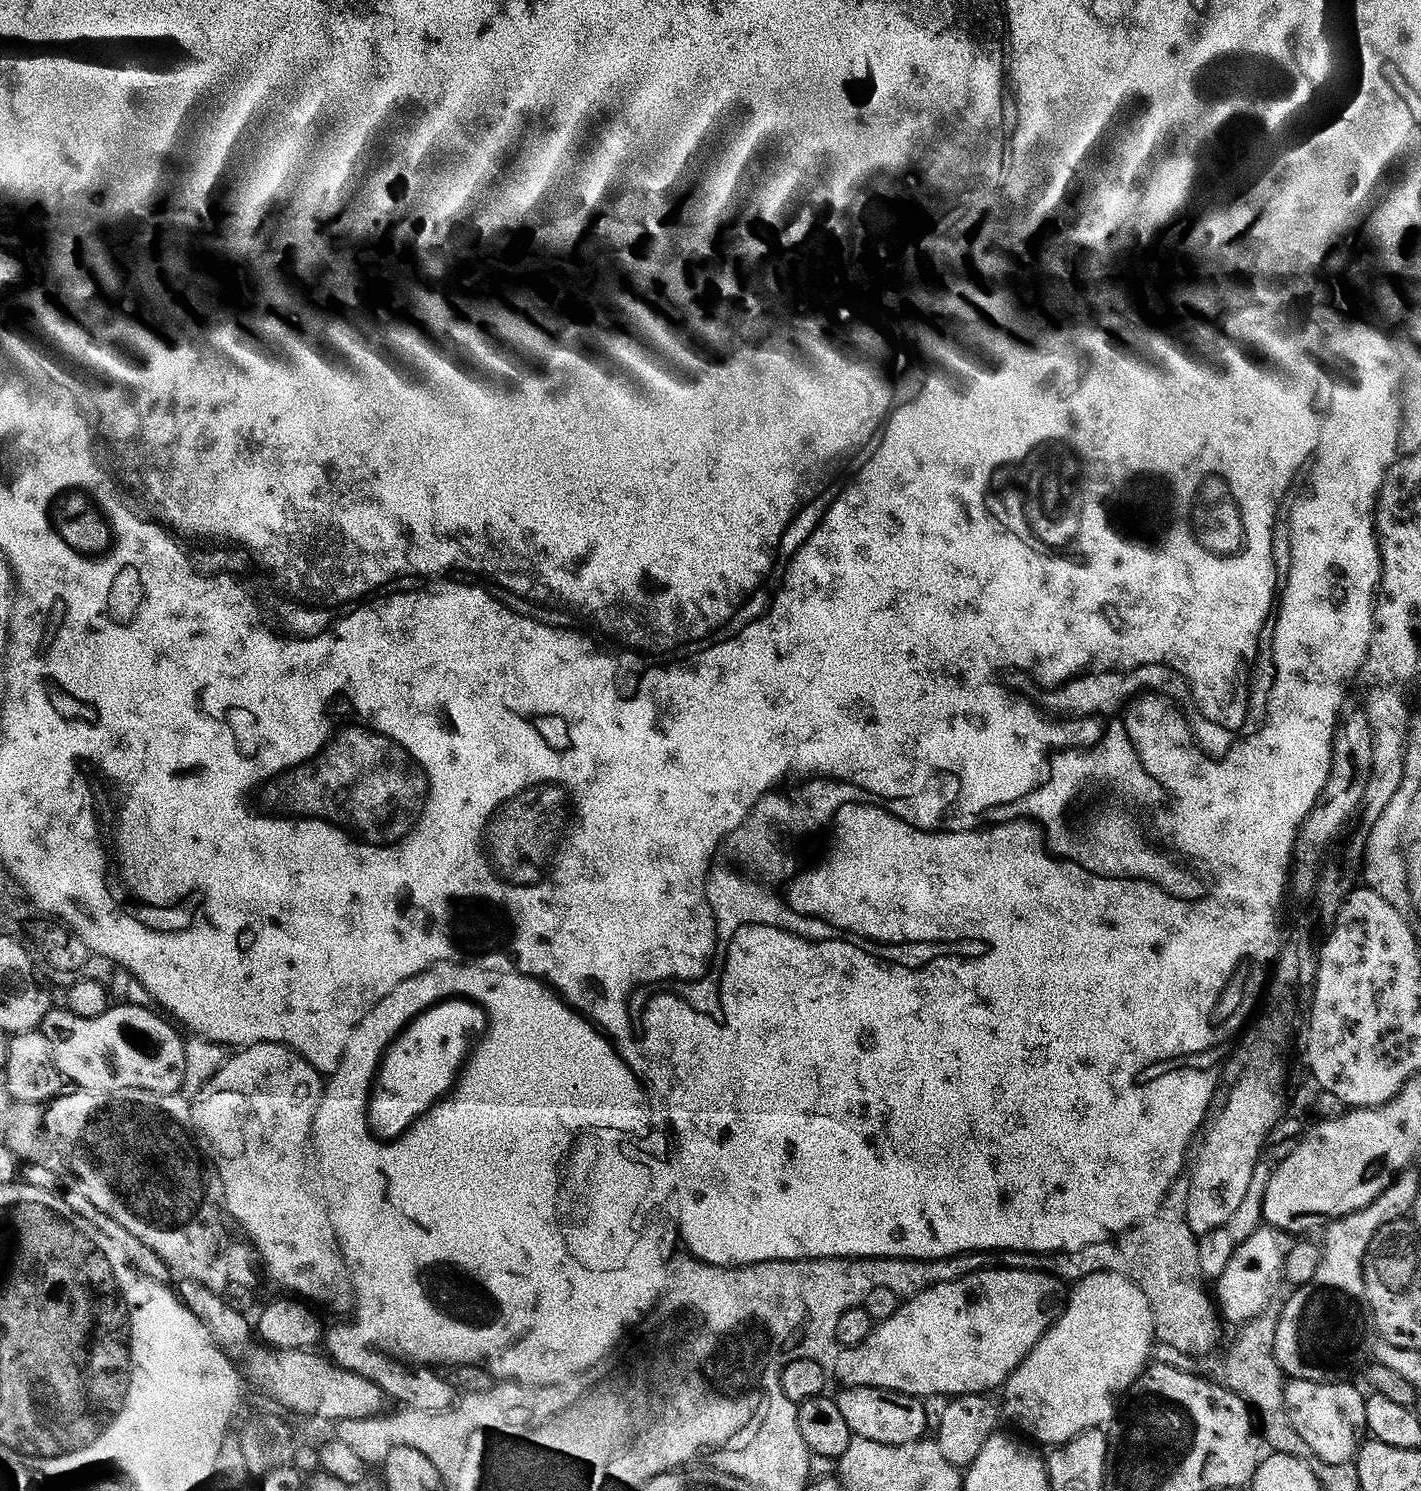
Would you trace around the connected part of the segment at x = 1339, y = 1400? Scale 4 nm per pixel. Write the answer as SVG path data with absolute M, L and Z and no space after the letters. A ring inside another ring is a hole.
M1289 1379L1283 1385L1284 1410L1290 1426L1298 1432L1298 1438L1306 1442L1309 1453L1327 1464L1348 1464L1356 1455L1356 1435L1365 1427L1365 1393L1360 1393L1352 1382L1328 1380Z

